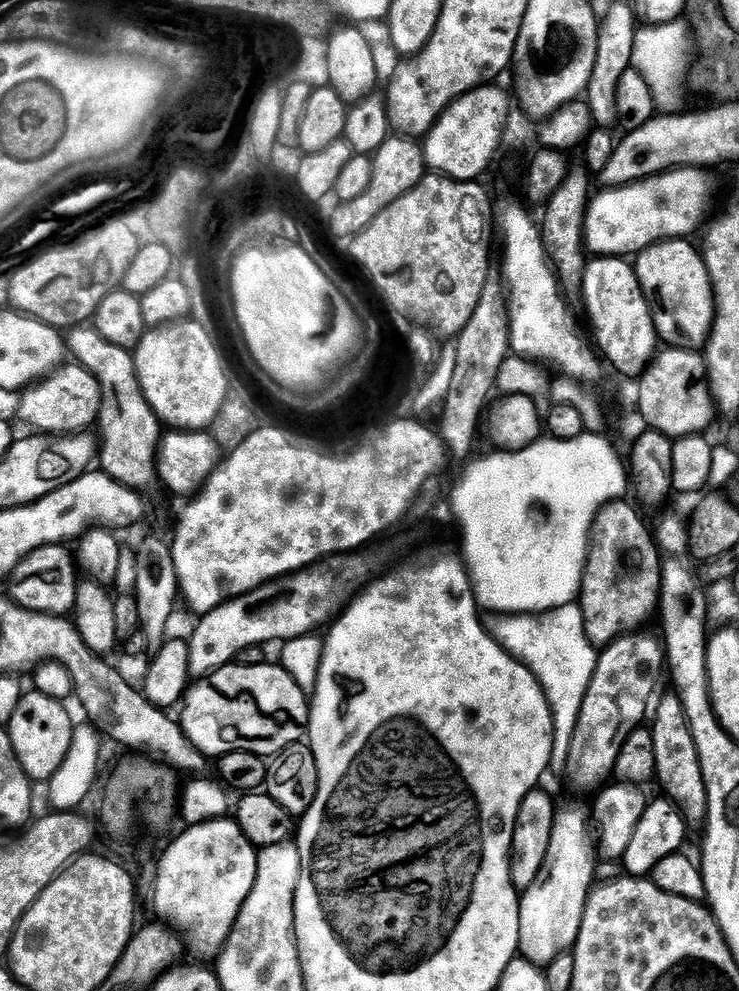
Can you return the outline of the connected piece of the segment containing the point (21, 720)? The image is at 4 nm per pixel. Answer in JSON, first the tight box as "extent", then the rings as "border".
{"extent":[6,690,74,782],"border":[[[35,690],[25,691],[24,696],[18,702],[18,710],[14,710],[14,718],[6,725],[8,737],[12,739],[12,749],[18,758],[18,762],[22,766],[22,770],[28,775],[29,780],[33,782],[51,781],[52,775],[58,770],[58,766],[62,766],[62,762],[66,762],[66,754],[72,745],[72,731],[74,720],[67,712],[65,705],[54,698],[46,698],[46,694]]]}

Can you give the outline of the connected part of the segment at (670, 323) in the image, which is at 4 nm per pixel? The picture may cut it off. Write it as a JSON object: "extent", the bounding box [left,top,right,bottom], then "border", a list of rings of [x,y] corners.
{"extent":[634,238,716,350],"border":[[[681,238],[652,244],[645,252],[635,257],[634,267],[640,288],[644,291],[644,296],[652,311],[652,321],[656,327],[657,337],[665,345],[674,348],[700,350],[708,343],[708,335],[712,333],[712,323],[716,317],[716,296],[712,293],[710,274],[706,270],[706,262],[701,249],[697,245],[695,248],[692,242],[691,239]]]}

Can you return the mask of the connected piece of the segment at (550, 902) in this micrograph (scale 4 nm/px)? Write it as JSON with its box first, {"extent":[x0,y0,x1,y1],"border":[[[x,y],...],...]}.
{"extent":[519,809,598,966],"border":[[[578,809],[557,811],[550,834],[550,850],[546,850],[546,864],[536,873],[536,880],[523,889],[520,896],[520,950],[519,955],[537,966],[548,966],[576,946],[582,914],[588,904],[588,893],[594,887],[592,875],[596,872],[598,852],[594,840],[588,837],[590,820]]]}

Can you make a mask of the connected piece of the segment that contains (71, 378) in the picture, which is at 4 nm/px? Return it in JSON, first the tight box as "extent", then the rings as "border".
{"extent":[19,366,102,434],"border":[[[79,366],[68,367],[61,367],[53,372],[51,376],[39,381],[35,386],[29,387],[19,397],[19,399],[21,398],[20,416],[32,427],[29,429],[35,430],[40,434],[80,434],[88,430],[91,424],[93,427],[99,421],[102,394],[100,393],[98,382],[85,368]]]}

